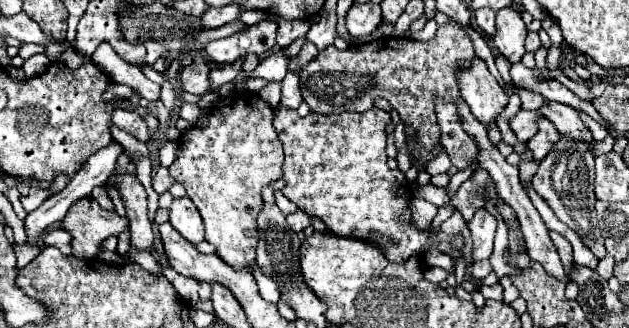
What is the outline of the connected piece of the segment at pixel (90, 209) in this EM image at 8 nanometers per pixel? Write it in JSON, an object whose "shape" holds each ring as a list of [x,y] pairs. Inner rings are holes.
{"shape":[[[86,197],[70,207],[62,219],[62,229],[72,235],[72,255],[92,259],[104,239],[128,231],[128,217],[104,211],[96,199]]]}

